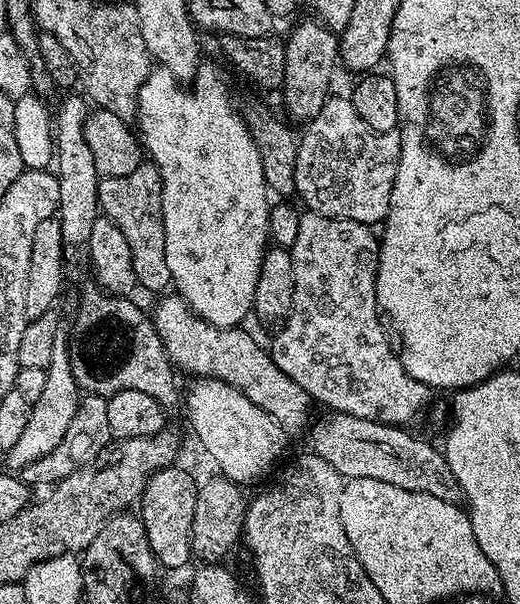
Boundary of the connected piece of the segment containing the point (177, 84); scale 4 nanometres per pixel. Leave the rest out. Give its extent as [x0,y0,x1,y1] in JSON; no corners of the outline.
[137,64,271,329]

